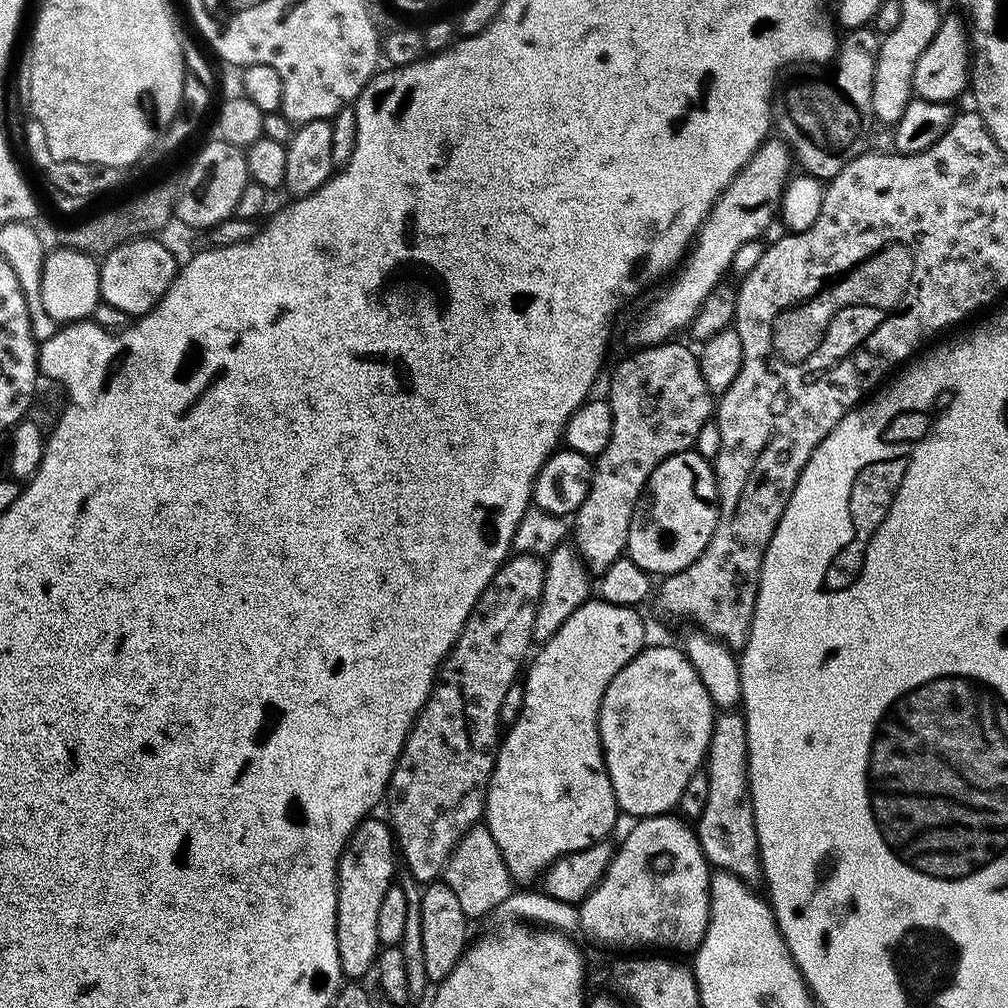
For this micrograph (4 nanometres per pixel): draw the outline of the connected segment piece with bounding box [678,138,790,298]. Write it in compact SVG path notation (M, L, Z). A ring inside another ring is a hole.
M765 139L747 166L736 173L736 177L721 192L720 199L712 205L712 211L708 213L708 219L695 237L694 247L686 263L679 269L684 275L684 284L678 285L684 288L684 292L700 292L700 296L707 298L729 273L738 246L757 239L763 228L771 226L772 219L776 216L776 207L781 207L782 193L790 180L789 145L787 148L782 141L772 139Z

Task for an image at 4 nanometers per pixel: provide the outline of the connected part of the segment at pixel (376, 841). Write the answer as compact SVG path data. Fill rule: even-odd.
M369 818L352 831L336 871L336 937L341 973L356 982L373 971L382 945L378 938L378 910L386 890L394 886L398 845L383 819Z

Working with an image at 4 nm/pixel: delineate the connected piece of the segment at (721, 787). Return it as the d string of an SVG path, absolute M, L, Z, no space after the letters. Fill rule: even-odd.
M724 710L712 724L712 737L706 757L708 793L706 806L694 831L709 865L732 873L745 882L759 877L760 847L748 789L748 721L736 710Z

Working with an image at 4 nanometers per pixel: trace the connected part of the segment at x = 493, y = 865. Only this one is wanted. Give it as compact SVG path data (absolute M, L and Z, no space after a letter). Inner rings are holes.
M482 822L472 827L460 840L445 866L442 878L457 895L463 913L470 920L486 915L490 909L499 909L514 891L514 881L506 870L505 859L502 858L488 826Z

